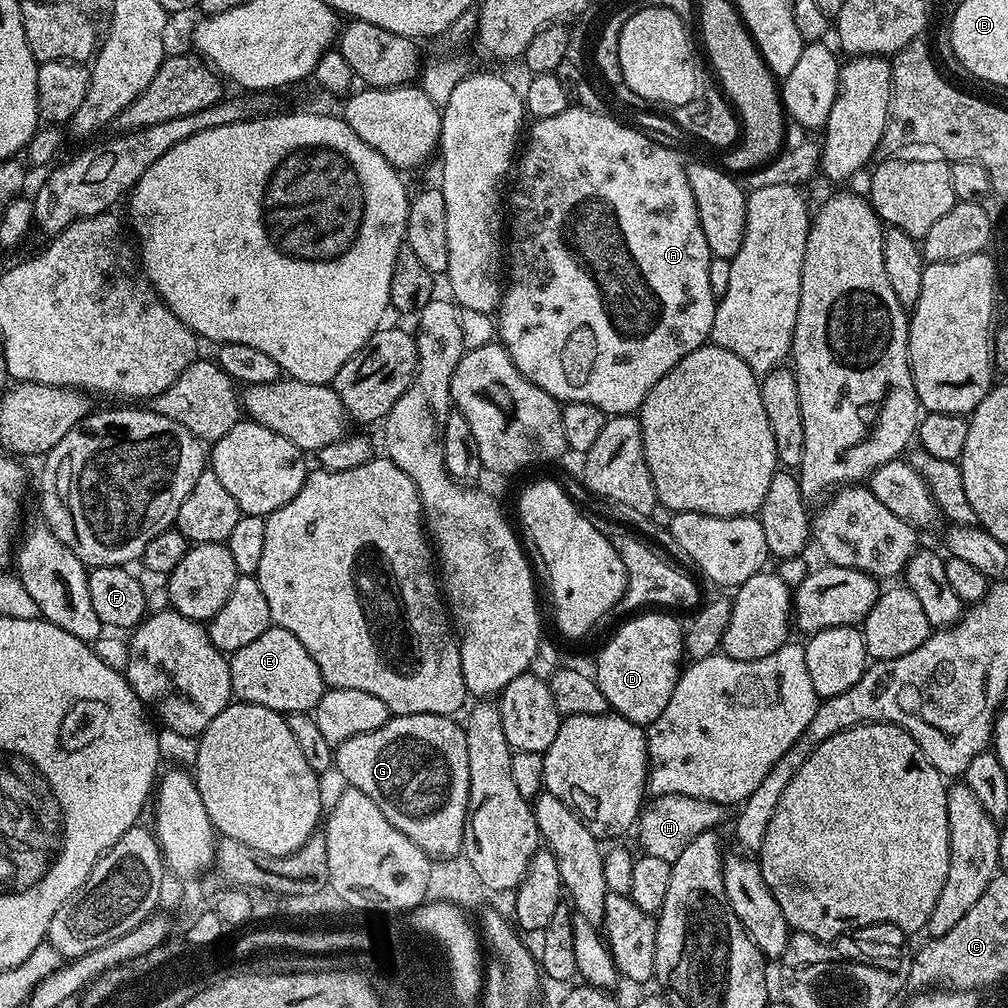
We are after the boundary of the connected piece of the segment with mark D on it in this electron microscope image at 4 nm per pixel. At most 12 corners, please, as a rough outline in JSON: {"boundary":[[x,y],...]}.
{"boundary":[[664,610],[625,619],[596,656],[609,709],[641,726],[686,660]]}

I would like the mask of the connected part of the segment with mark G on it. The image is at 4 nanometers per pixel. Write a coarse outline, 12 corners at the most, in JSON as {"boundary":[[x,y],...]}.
{"boundary":[[392,716],[334,768],[429,858],[461,855],[470,758],[451,716]]}

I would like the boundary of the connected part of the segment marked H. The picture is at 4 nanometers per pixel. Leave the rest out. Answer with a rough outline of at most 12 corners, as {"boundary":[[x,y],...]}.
{"boundary":[[653,797],[636,828],[649,856],[672,863],[727,805]]}

